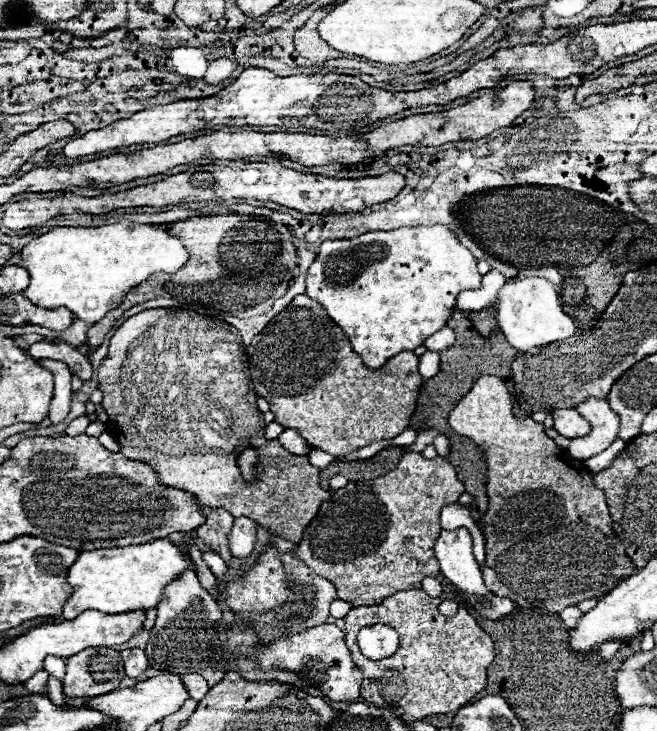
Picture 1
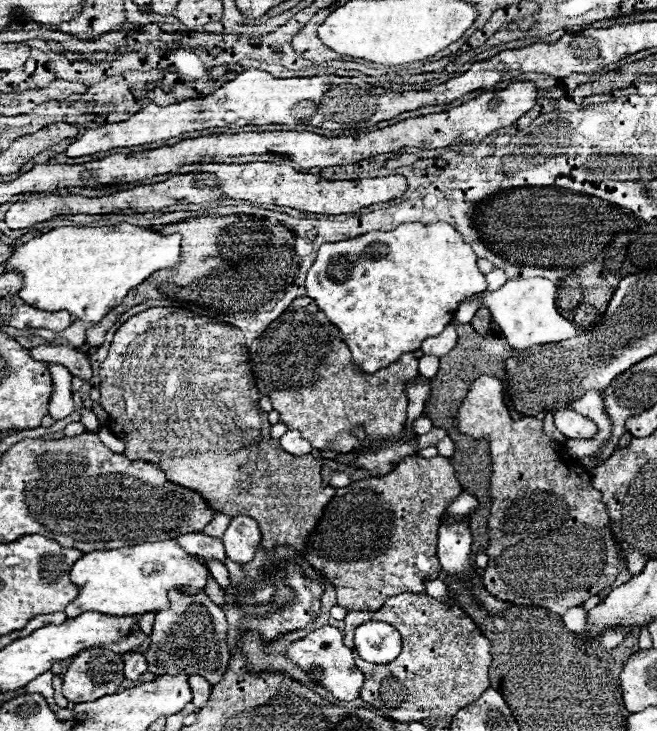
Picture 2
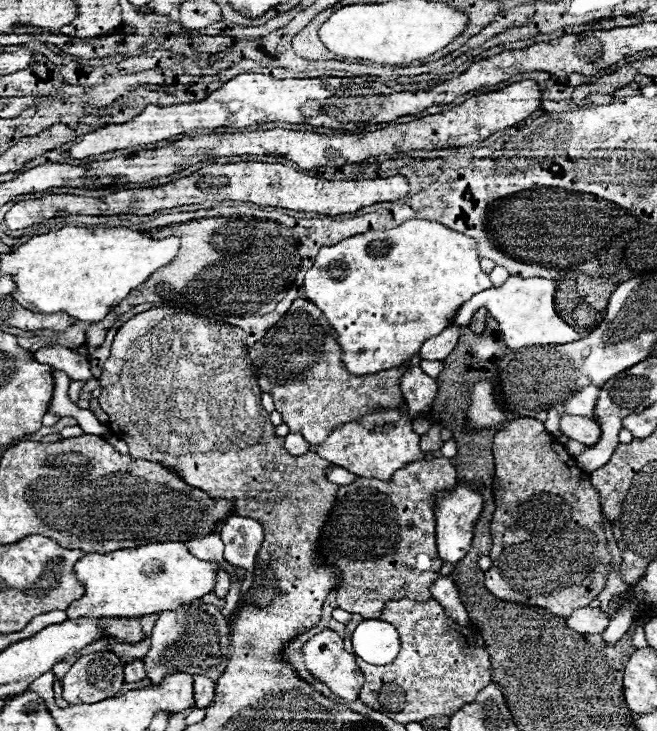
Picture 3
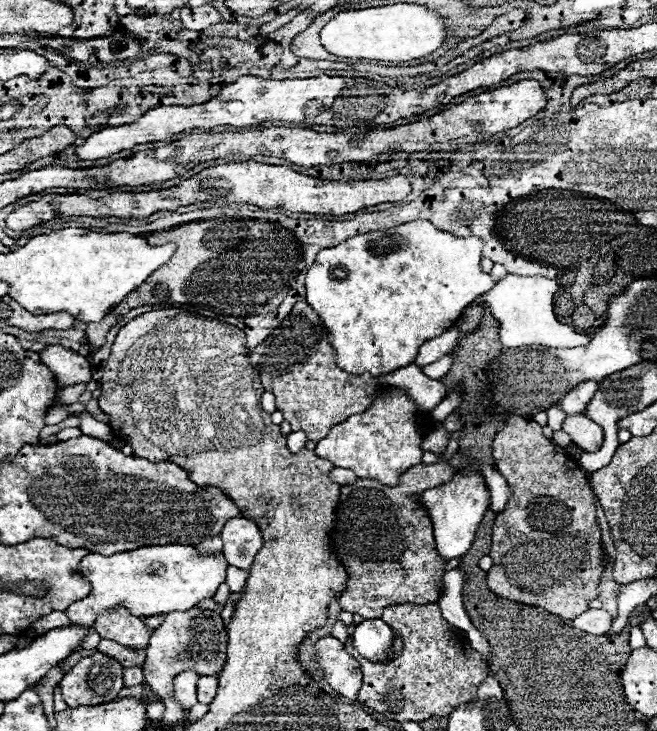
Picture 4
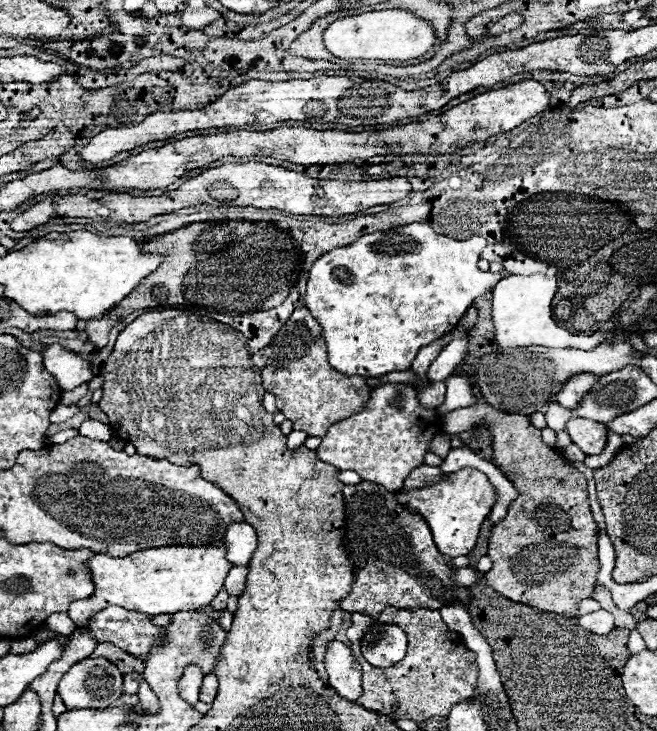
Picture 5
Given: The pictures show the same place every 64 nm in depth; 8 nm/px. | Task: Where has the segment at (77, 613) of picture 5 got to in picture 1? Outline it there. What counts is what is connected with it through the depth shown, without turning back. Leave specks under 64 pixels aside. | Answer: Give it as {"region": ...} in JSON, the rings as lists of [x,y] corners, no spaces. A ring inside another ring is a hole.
{"region":[[[154,540],[138,546],[124,546],[124,548],[102,548],[102,550],[90,550],[90,552],[80,552],[76,562],[68,570],[68,584],[72,586],[72,594],[66,598],[62,616],[64,618],[76,618],[84,610],[98,610],[104,614],[122,614],[122,612],[132,612],[132,610],[148,610],[158,606],[162,588],[174,580],[182,570],[186,570],[190,562],[184,560],[184,556],[178,552],[176,544],[168,540]]]}

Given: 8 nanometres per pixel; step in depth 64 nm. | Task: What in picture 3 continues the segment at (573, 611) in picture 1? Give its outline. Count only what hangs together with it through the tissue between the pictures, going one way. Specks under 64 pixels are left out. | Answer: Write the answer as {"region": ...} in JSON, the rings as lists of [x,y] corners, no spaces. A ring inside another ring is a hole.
{"region":[[[580,608],[572,616],[566,618],[566,624],[576,632],[596,632],[602,634],[608,626],[608,616],[600,612],[600,608]]]}

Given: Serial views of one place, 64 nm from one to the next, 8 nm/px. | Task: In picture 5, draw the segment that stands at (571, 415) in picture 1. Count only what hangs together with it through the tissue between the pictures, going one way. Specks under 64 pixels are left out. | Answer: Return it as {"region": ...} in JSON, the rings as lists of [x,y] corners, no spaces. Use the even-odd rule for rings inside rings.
{"region":[[[570,418],[566,432],[584,454],[600,454],[606,446],[606,426],[588,418]]]}

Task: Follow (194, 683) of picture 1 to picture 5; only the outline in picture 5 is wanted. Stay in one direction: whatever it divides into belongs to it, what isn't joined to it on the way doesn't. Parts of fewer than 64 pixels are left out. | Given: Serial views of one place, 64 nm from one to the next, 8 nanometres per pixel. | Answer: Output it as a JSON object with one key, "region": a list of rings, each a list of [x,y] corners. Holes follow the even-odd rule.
{"region":[[[214,674],[204,676],[202,686],[200,686],[200,700],[206,702],[206,704],[214,702],[214,698],[216,698],[216,688],[218,688],[218,678],[216,678]]]}

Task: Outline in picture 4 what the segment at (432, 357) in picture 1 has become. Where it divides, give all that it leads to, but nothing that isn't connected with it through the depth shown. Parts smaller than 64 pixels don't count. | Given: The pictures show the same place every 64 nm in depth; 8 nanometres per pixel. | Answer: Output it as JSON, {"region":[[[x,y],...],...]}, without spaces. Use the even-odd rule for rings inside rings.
{"region":[[[450,352],[450,354],[446,354],[446,356],[442,356],[436,362],[426,365],[422,368],[424,374],[432,379],[441,379],[446,375],[450,366],[452,365],[454,357],[454,352]]]}

